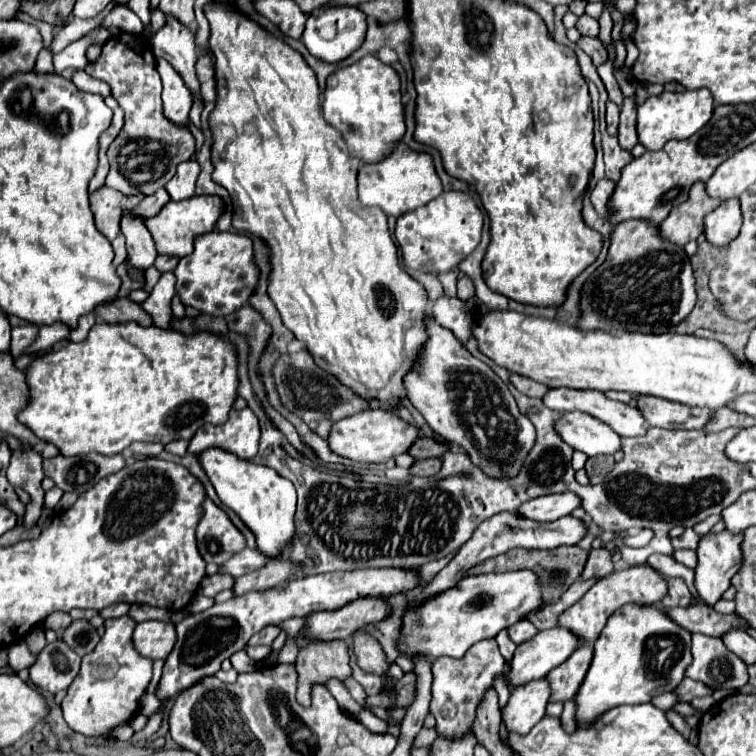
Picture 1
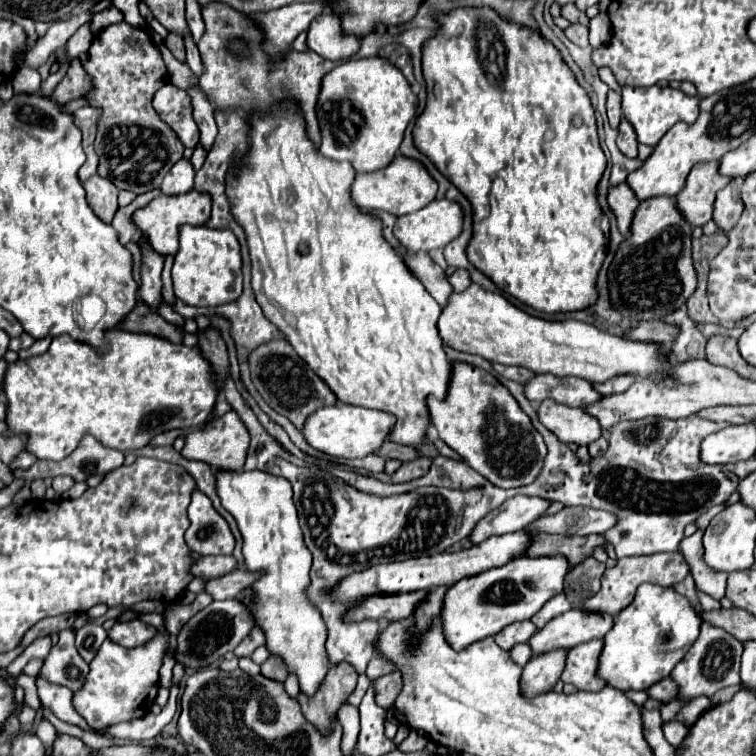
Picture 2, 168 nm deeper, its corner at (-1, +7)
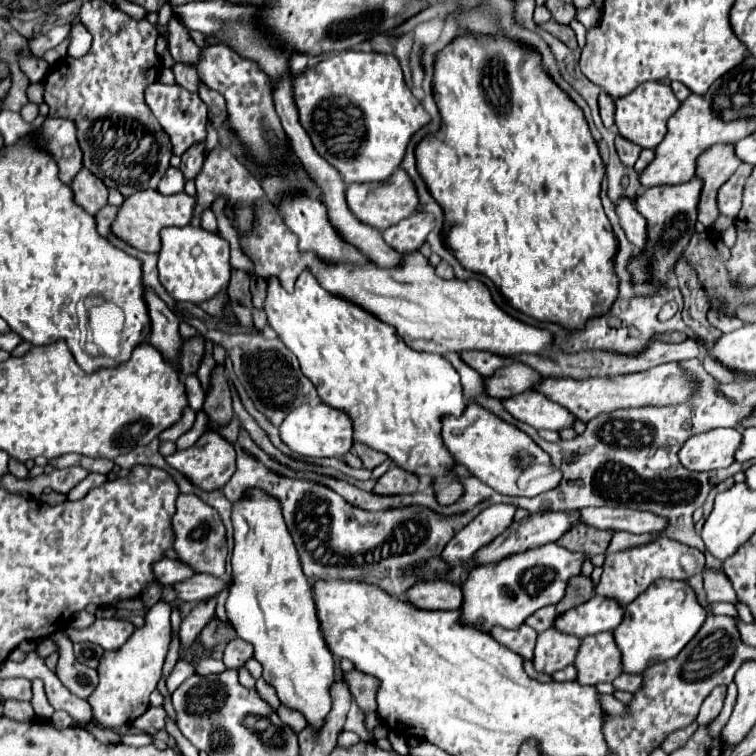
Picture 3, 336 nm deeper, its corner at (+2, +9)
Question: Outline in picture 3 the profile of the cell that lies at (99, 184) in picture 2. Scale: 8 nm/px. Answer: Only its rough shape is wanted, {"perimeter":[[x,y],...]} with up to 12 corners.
{"perimeter":[[85,168],[73,178],[75,204],[89,214],[107,204],[105,184]]}

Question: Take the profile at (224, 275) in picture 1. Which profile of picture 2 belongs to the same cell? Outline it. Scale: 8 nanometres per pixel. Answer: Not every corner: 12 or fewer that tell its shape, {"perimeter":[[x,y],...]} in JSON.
{"perimeter":[[182,226],[174,294],[222,306],[242,294],[232,230]]}

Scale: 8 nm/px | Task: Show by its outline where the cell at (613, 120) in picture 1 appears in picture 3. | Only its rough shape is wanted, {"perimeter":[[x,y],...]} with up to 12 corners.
{"perimeter":[[607,92],[599,94],[599,114],[605,128],[613,128],[615,102]]}

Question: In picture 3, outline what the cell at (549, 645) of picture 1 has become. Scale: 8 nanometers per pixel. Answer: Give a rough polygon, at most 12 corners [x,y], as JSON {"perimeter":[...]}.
{"perimeter":[[593,596],[555,620],[565,634],[585,638],[613,630],[623,608]]}

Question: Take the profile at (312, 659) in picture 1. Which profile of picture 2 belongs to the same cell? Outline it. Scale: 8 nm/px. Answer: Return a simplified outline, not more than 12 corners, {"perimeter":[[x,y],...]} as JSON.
{"perimeter":[[332,664],[316,694],[298,694],[306,720],[326,734],[358,672]]}

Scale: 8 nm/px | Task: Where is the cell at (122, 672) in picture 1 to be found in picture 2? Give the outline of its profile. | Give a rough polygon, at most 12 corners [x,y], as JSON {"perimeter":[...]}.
{"perimeter":[[106,638],[74,692],[90,730],[148,714],[168,642]]}

